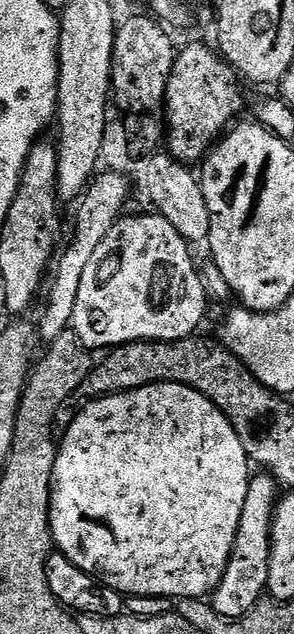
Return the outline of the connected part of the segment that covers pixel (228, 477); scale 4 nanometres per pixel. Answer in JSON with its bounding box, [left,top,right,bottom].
[51,382,253,600]

